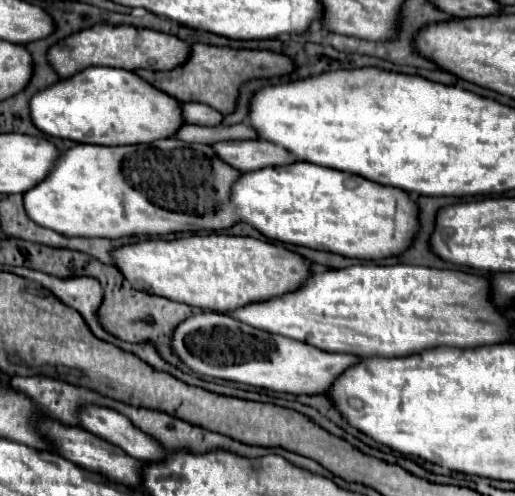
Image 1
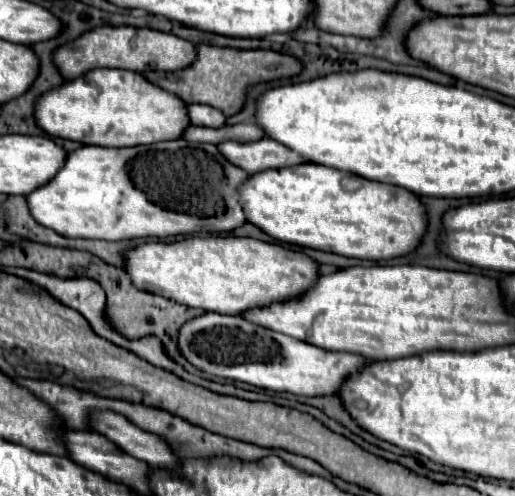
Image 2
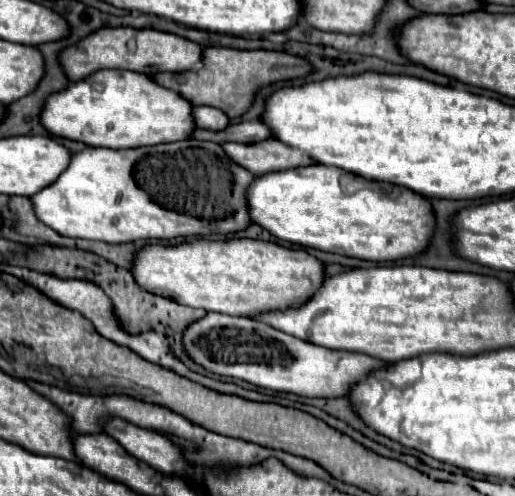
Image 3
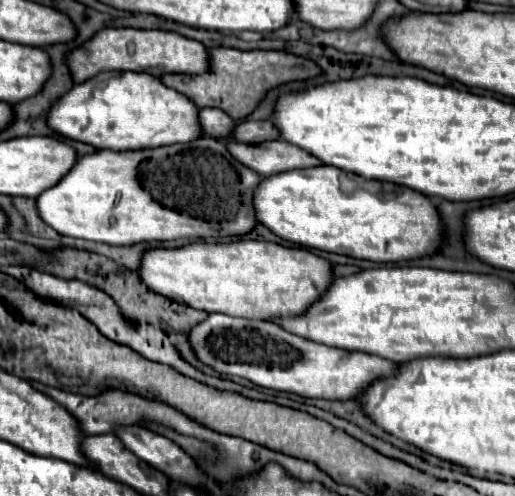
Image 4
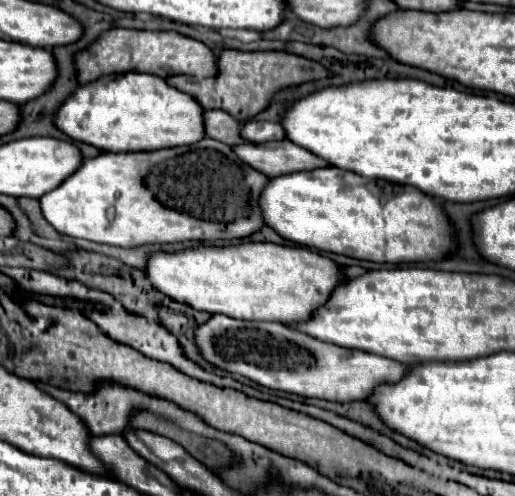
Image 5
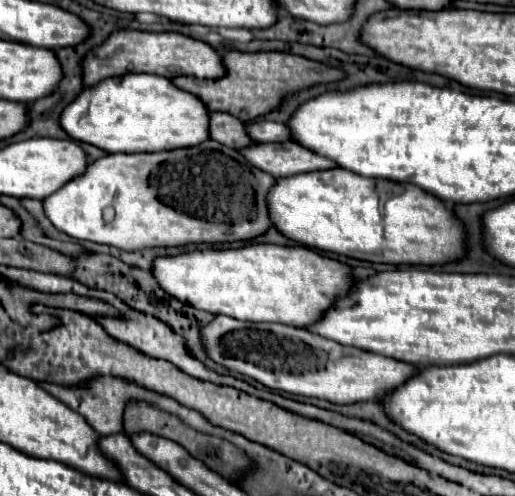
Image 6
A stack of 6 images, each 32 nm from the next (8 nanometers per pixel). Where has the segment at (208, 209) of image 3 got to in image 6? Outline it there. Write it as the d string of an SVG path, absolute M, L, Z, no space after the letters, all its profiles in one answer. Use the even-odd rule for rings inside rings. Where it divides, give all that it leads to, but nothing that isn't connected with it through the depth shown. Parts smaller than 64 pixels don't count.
M206 140L200 146L172 152L108 154L96 162L90 162L88 170L80 178L70 180L58 192L44 198L44 210L50 222L68 236L78 240L90 240L96 244L108 244L128 252L186 244L242 242L262 236L272 228L266 196L274 184L276 178L248 164L248 160L240 152L216 140ZM108 206L114 208L114 218L110 220L110 224L104 220L104 212Z

